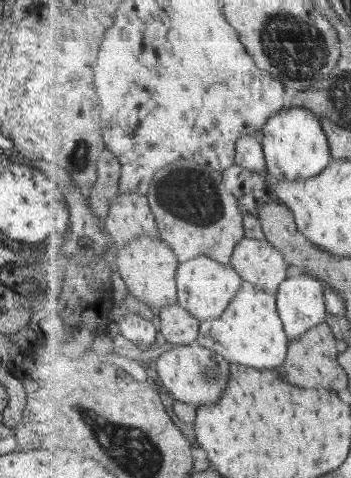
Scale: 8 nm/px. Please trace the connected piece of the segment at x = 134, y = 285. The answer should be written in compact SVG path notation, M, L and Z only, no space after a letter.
M137 237L117 252L116 263L130 295L146 303L151 309L158 311L158 309L177 303L179 290L176 272L178 272L181 262L162 237Z

